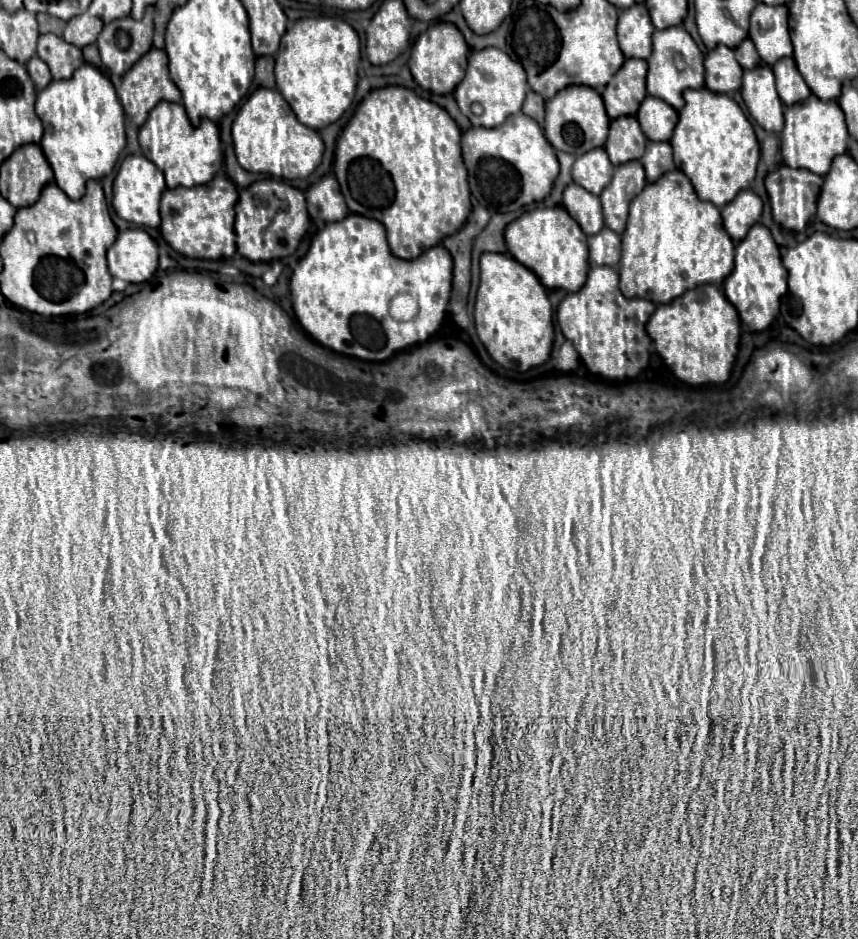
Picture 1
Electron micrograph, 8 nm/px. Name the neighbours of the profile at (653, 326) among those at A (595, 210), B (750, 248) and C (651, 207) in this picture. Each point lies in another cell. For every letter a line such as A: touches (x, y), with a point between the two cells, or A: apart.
A: apart
B: touches (730, 302)
C: touches (688, 290)

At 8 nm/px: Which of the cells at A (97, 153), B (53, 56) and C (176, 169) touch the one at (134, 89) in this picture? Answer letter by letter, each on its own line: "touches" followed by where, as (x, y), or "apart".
A: touches (120, 103)
B: apart
C: touches (155, 107)

